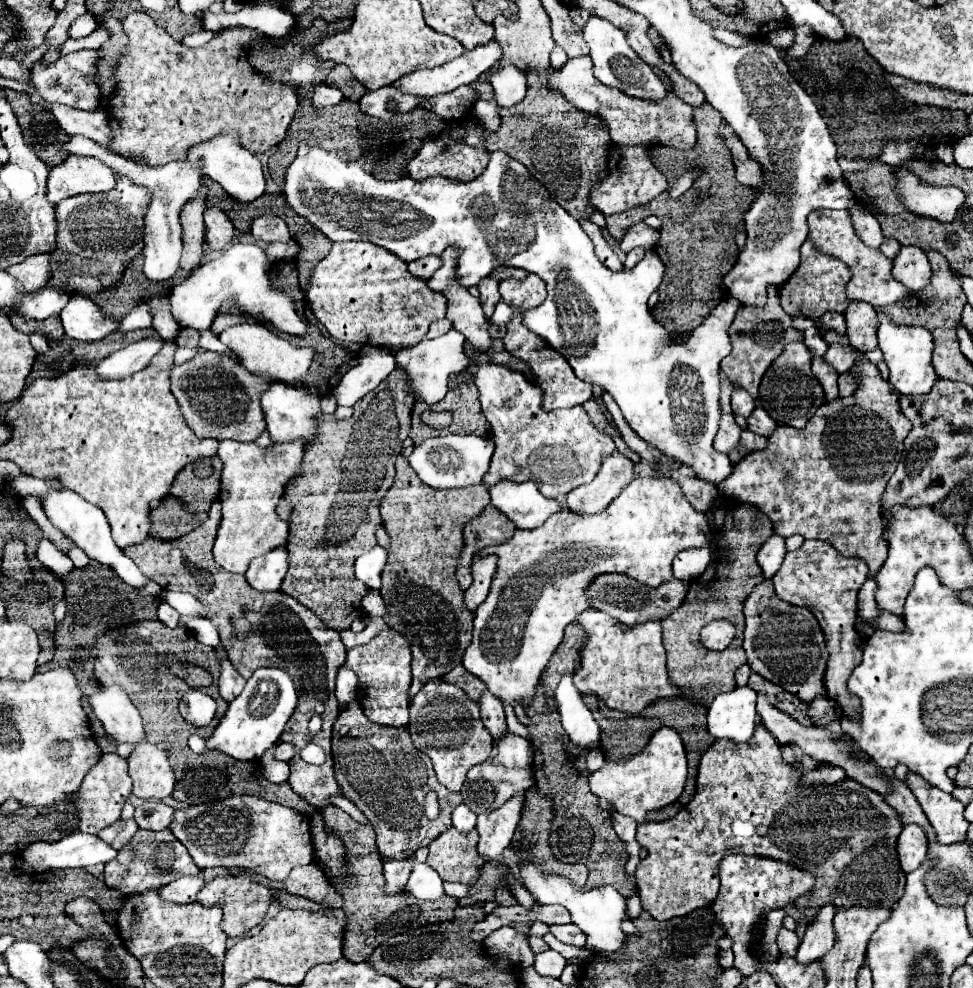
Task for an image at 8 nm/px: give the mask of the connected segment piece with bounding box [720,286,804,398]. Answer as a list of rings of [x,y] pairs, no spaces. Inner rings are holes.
[[[776,286],[768,288],[768,300],[764,306],[740,306],[734,318],[734,324],[728,328],[732,340],[732,352],[722,360],[720,368],[732,384],[744,388],[750,396],[758,396],[758,386],[768,370],[768,366],[784,352],[790,342],[804,342],[804,334],[792,326],[792,316],[786,314],[780,306],[780,296]]]

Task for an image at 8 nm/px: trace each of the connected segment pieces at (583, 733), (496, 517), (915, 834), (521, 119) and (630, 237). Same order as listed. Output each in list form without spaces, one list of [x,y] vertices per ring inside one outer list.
[[[564,674],[556,688],[556,704],[558,714],[562,718],[562,726],[574,744],[582,746],[598,746],[600,744],[600,726],[594,720],[590,708],[584,704],[582,694],[576,690],[572,682],[574,674]]]
[[[489,504],[488,508],[466,524],[466,528],[464,528],[466,544],[464,544],[464,552],[460,556],[460,564],[458,564],[458,572],[456,572],[456,578],[464,590],[472,584],[472,576],[470,576],[472,554],[484,546],[504,544],[506,540],[512,538],[514,530],[516,530],[516,526],[512,526],[512,522],[508,522],[508,518],[492,504]]]
[[[916,824],[904,826],[902,834],[898,836],[898,858],[902,870],[906,874],[916,870],[926,860],[926,854],[928,854],[928,838],[924,828]]]
[[[544,76],[528,78],[526,98],[510,108],[500,108],[502,124],[498,132],[486,134],[486,150],[502,150],[514,160],[522,162],[530,174],[542,182],[550,196],[558,200],[574,218],[588,218],[594,210],[588,202],[590,184],[606,176],[606,158],[610,148],[610,134],[606,130],[588,128],[584,124],[584,114],[572,106],[560,92],[548,88]]]
[[[638,222],[638,224],[634,224],[634,226],[628,228],[624,240],[620,242],[620,248],[622,248],[624,252],[630,252],[630,250],[636,248],[636,246],[644,246],[644,248],[648,250],[648,248],[652,248],[652,246],[656,244],[658,236],[660,236],[658,230],[646,226],[644,222]]]

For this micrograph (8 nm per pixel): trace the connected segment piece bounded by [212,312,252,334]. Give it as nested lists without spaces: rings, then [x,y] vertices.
[[[218,312],[214,324],[212,324],[212,332],[220,334],[224,328],[234,326],[234,324],[242,324],[246,320],[252,320],[252,316],[244,314],[244,312]]]

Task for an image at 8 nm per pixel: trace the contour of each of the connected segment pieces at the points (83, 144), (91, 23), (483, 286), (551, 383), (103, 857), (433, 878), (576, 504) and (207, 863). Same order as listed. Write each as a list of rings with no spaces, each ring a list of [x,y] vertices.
[[[72,136],[62,150],[68,154],[96,156],[104,164],[112,166],[120,176],[126,176],[134,184],[148,188],[152,198],[148,204],[148,212],[144,216],[146,232],[144,232],[144,268],[142,270],[144,270],[146,278],[152,282],[164,282],[164,280],[172,278],[176,274],[176,270],[180,268],[180,256],[182,256],[182,240],[180,240],[182,226],[180,226],[178,214],[180,214],[184,202],[188,198],[192,198],[200,186],[202,174],[198,172],[198,168],[190,166],[188,162],[170,162],[170,164],[158,166],[158,168],[142,166],[142,164],[136,164],[128,158],[122,158],[122,156],[110,152],[108,148],[104,148],[100,144],[94,144],[94,140],[88,140],[86,136]]]
[[[82,14],[82,16],[78,16],[76,20],[74,20],[74,24],[68,28],[68,36],[70,38],[84,38],[84,36],[88,36],[92,30],[96,28],[96,20],[94,20],[94,16],[92,14]]]
[[[486,276],[486,278],[478,284],[478,288],[480,288],[480,304],[482,304],[482,308],[484,308],[484,314],[486,314],[486,318],[490,318],[492,312],[494,312],[496,302],[500,300],[498,280],[492,278],[492,276]]]
[[[516,314],[512,318],[512,322],[508,324],[508,332],[502,338],[504,346],[508,352],[512,352],[514,356],[522,358],[524,362],[532,364],[532,372],[536,374],[536,380],[544,392],[544,408],[546,410],[556,410],[556,408],[572,408],[576,404],[584,404],[588,398],[592,398],[592,384],[582,382],[570,368],[570,364],[564,360],[564,356],[560,356],[554,348],[550,348],[540,336],[532,334],[526,326],[522,326],[520,316]]]
[[[72,832],[54,844],[36,842],[26,850],[28,852],[22,858],[22,864],[34,868],[36,872],[86,868],[100,862],[106,864],[118,854],[116,848],[110,848],[110,844],[100,840],[96,834],[84,832]]]
[[[410,856],[408,860],[412,862],[412,872],[410,872],[410,880],[404,890],[420,900],[440,898],[444,894],[444,888],[442,888],[442,880],[438,872],[432,870],[428,864],[418,862],[414,856]]]
[[[618,452],[604,458],[600,472],[590,484],[578,486],[568,494],[568,508],[578,514],[602,512],[634,478],[634,462]]]
[[[230,796],[210,804],[176,810],[170,824],[198,868],[244,866],[270,880],[286,880],[296,866],[314,862],[310,816],[256,796]]]

